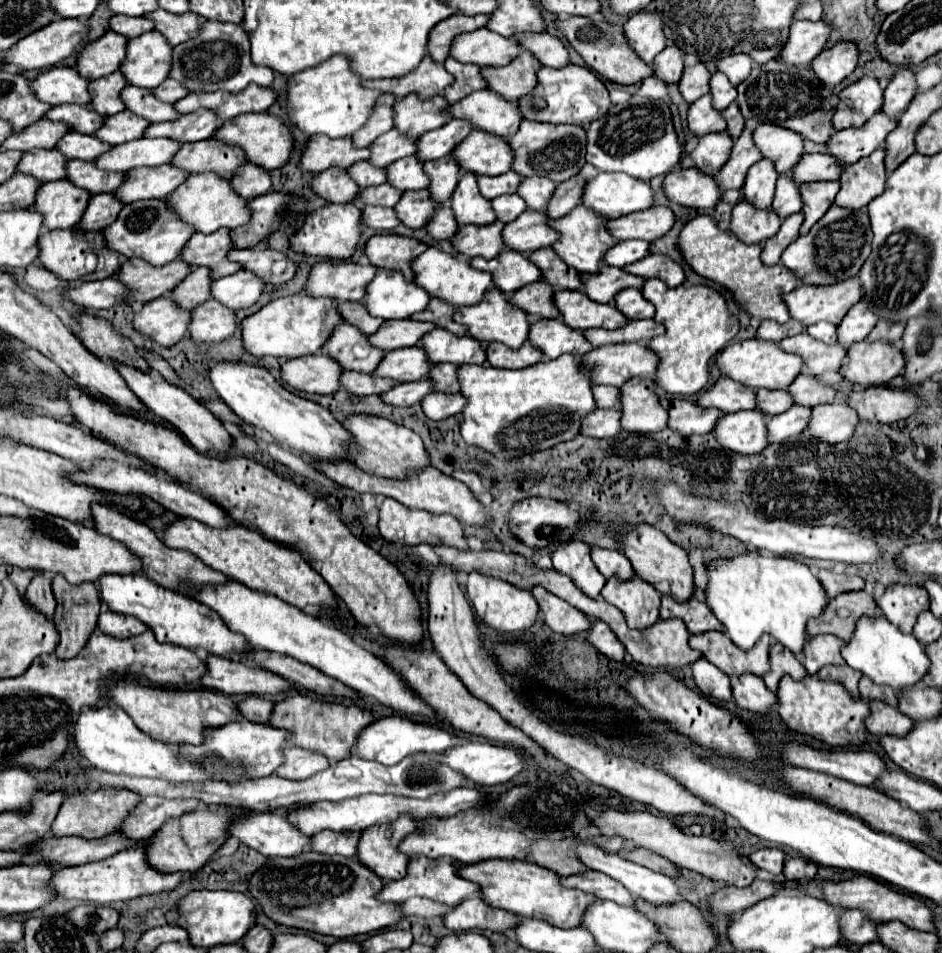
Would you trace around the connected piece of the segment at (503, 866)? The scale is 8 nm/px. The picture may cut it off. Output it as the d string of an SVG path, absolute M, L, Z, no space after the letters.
M482 860L478 864L462 866L458 874L482 890L482 900L494 908L502 908L514 912L522 918L544 920L558 928L574 928L586 906L594 900L594 896L586 896L576 888L568 890L558 884L558 874L550 872L538 864L526 860Z

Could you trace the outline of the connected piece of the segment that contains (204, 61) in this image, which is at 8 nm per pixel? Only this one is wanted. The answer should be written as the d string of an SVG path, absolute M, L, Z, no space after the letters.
M202 22L198 36L186 40L186 44L178 44L172 48L172 68L170 76L186 86L190 92L216 92L226 90L230 94L242 92L248 84L270 86L274 80L274 72L266 66L254 66L250 60L250 42L246 40L246 32L242 32L240 24L226 22Z

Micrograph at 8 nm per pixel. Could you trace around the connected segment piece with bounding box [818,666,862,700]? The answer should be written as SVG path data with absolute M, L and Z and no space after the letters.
M826 666L818 672L820 680L826 682L840 682L854 700L858 700L858 680L862 678L862 672L850 668L850 666Z

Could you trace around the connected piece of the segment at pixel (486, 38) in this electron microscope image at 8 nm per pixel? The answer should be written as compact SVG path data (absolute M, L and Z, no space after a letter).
M486 28L460 34L452 46L450 56L462 64L478 66L504 66L520 54L520 44L514 38L498 36Z

